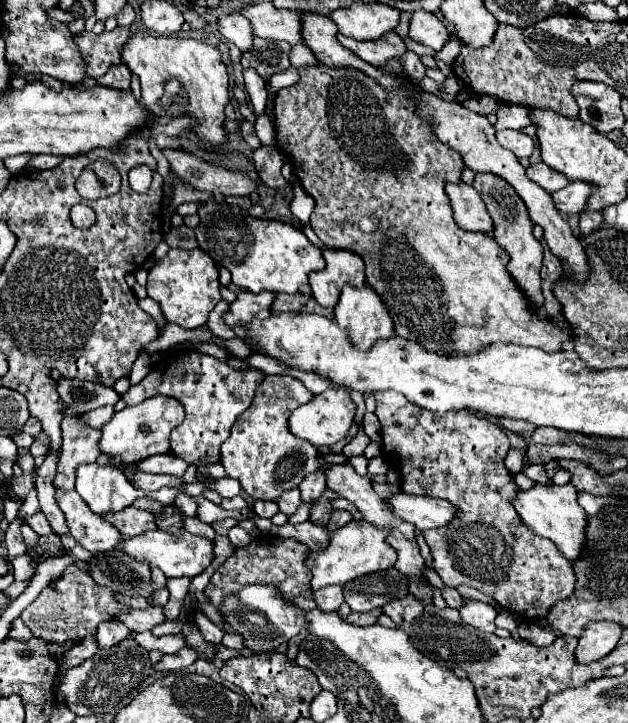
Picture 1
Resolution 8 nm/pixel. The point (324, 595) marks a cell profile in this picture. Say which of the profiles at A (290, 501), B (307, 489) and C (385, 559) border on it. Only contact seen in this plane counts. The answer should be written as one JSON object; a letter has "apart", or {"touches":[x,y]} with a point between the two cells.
{"A":"apart","B":"apart","C":{"touches":[327,585]}}

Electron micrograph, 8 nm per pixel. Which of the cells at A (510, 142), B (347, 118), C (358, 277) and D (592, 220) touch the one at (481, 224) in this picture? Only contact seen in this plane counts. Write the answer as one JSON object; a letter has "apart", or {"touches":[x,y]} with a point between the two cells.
{"A":"apart","B":{"touches":[453,213]},"C":"apart","D":"apart"}

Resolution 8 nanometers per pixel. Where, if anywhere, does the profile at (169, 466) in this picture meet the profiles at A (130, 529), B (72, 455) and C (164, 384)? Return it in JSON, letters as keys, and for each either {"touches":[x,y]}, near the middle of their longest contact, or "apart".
{"A":"apart","B":"apart","C":{"touches":[179,457]}}

